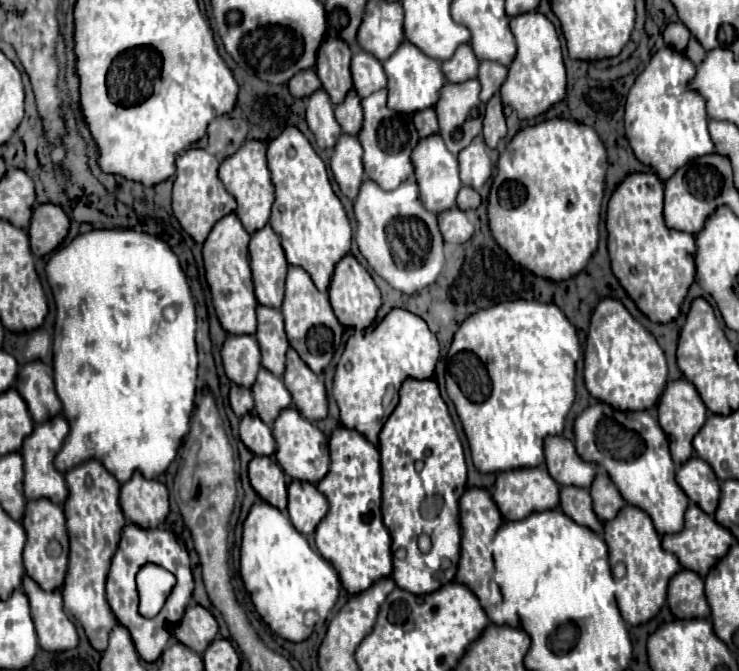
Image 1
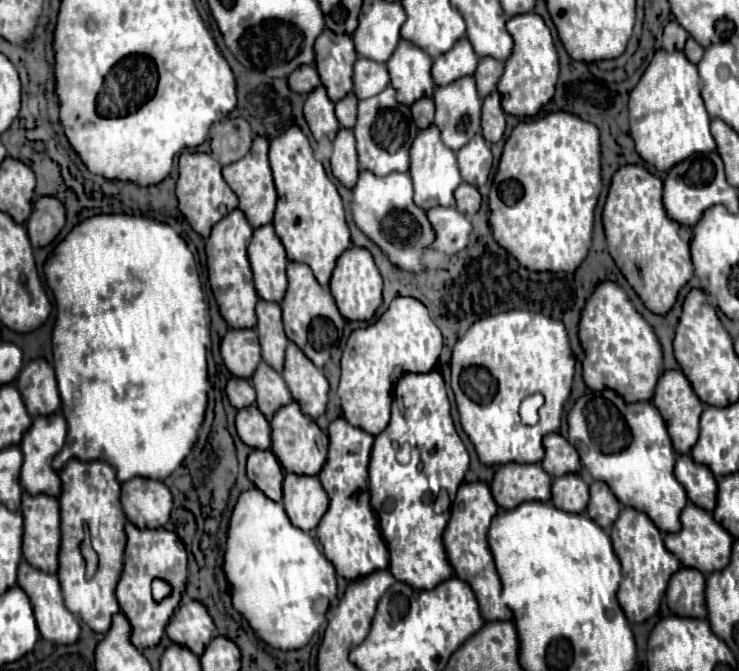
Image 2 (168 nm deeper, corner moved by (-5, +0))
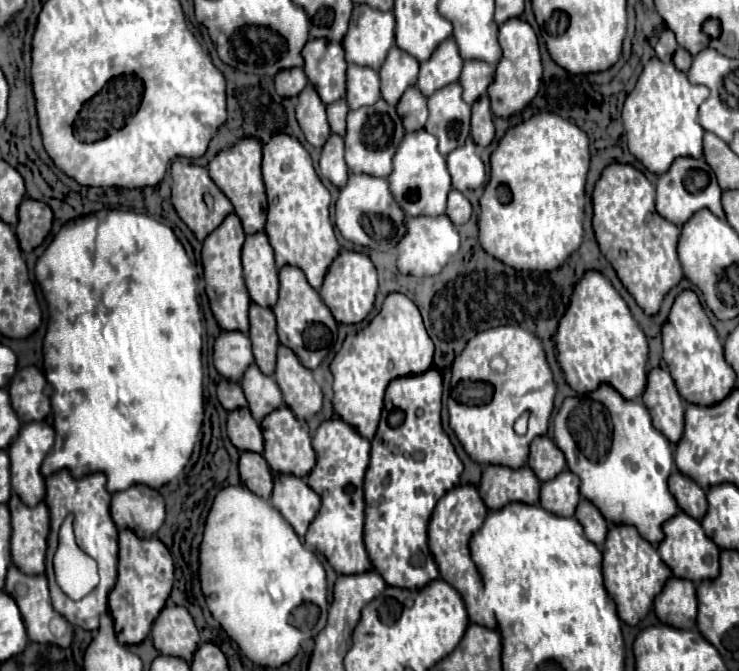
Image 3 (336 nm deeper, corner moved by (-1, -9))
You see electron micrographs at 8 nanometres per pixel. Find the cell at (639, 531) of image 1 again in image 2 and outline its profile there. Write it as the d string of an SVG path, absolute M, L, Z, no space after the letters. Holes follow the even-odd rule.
M629 506L621 510L617 522L611 528L611 542L623 566L623 580L621 580L617 598L629 622L645 622L647 618L651 618L659 610L669 578L681 567L689 567L683 566L675 558L675 554L667 550L665 536L667 534L657 530L657 526L649 520L645 512L629 508Z

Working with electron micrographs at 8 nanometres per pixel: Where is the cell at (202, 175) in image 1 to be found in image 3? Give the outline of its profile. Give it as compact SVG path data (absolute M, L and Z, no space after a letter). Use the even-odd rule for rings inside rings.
M175 161L171 165L171 177L173 177L173 187L171 187L173 189L171 191L173 207L175 207L177 215L187 223L187 227L195 233L195 237L199 241L203 241L233 211L233 205L223 195L223 191L211 181L211 177L209 177L209 173L207 173L205 167Z

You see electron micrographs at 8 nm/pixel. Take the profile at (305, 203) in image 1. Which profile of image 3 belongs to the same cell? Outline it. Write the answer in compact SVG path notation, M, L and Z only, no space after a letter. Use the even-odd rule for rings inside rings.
M275 135L269 143L263 145L261 169L269 197L265 233L275 251L275 263L277 267L299 267L305 273L309 285L319 289L327 267L339 255L339 243L329 219L331 195L319 181L305 147L289 135Z

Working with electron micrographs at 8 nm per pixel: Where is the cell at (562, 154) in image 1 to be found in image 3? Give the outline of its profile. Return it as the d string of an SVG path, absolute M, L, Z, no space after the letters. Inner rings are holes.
M537 113L531 119L507 129L491 153L491 177L481 195L479 241L495 259L515 269L551 271L579 249L583 239L585 177L589 169L589 139L571 121L555 113Z

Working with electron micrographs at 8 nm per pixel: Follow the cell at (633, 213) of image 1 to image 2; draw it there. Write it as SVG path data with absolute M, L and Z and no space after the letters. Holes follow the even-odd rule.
M623 166L611 180L609 196L603 208L603 226L611 258L627 282L633 286L633 290L639 294L643 304L659 316L673 308L679 290L693 276L693 228L667 218L661 202L661 192L663 182L649 174L643 166Z

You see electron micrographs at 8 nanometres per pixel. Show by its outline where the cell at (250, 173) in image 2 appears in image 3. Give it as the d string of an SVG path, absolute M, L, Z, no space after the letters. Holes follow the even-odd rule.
M241 139L233 147L219 151L209 161L207 171L209 171L209 177L215 181L215 185L231 201L235 213L243 223L245 235L261 231L265 227L265 215L267 215L267 195L261 179L261 143L257 139Z

